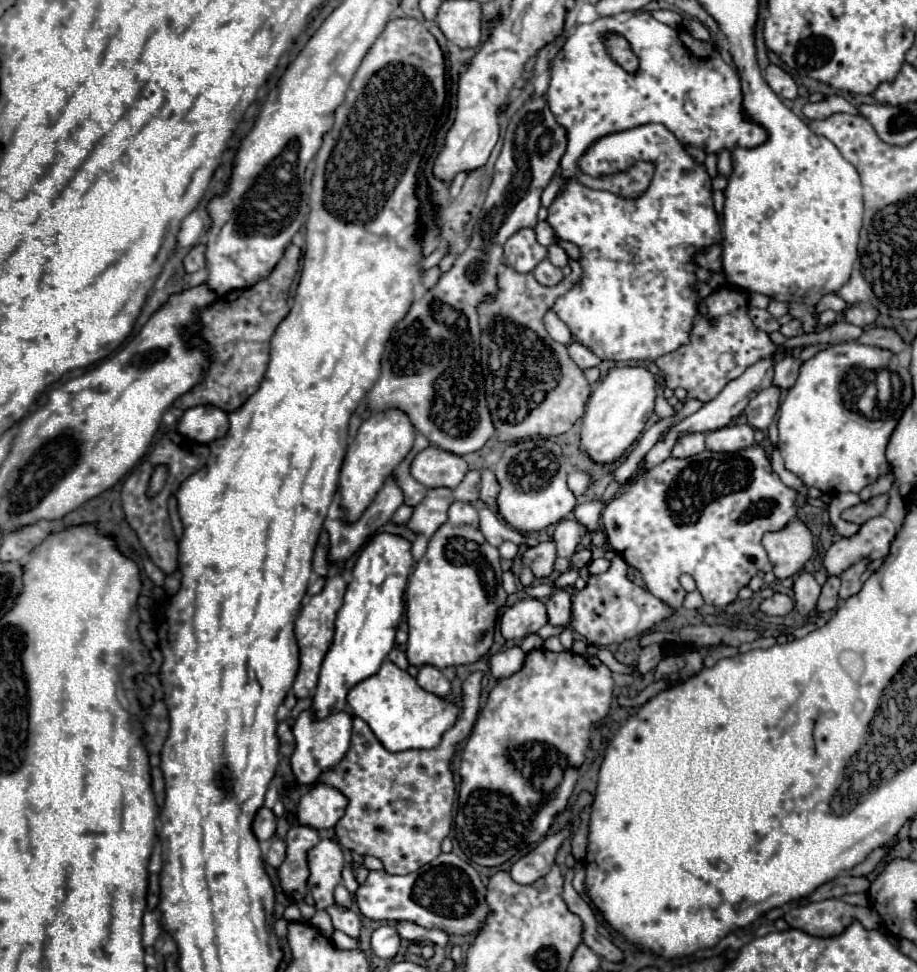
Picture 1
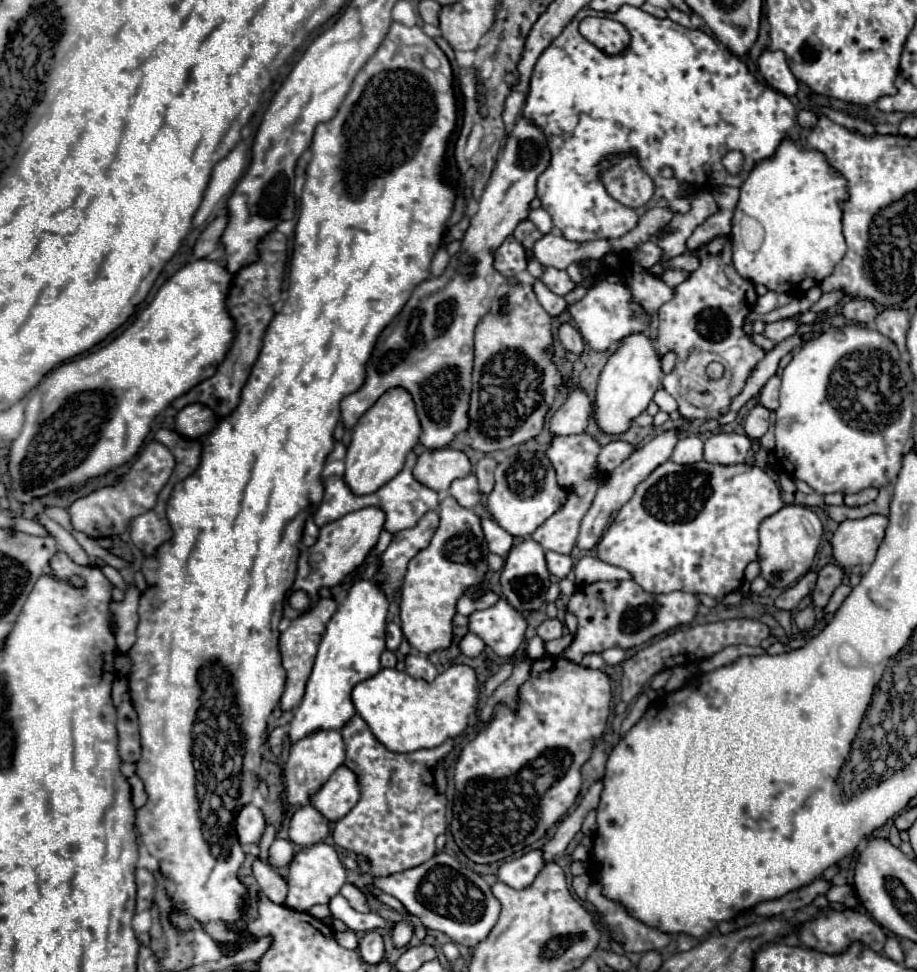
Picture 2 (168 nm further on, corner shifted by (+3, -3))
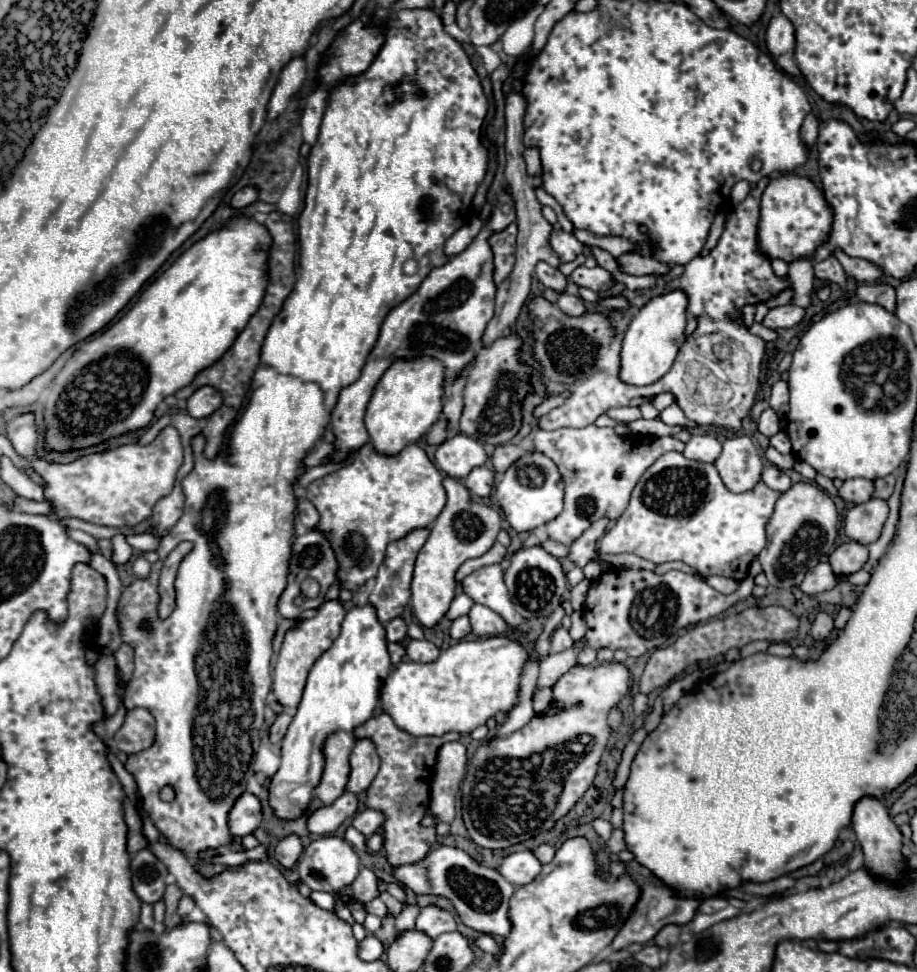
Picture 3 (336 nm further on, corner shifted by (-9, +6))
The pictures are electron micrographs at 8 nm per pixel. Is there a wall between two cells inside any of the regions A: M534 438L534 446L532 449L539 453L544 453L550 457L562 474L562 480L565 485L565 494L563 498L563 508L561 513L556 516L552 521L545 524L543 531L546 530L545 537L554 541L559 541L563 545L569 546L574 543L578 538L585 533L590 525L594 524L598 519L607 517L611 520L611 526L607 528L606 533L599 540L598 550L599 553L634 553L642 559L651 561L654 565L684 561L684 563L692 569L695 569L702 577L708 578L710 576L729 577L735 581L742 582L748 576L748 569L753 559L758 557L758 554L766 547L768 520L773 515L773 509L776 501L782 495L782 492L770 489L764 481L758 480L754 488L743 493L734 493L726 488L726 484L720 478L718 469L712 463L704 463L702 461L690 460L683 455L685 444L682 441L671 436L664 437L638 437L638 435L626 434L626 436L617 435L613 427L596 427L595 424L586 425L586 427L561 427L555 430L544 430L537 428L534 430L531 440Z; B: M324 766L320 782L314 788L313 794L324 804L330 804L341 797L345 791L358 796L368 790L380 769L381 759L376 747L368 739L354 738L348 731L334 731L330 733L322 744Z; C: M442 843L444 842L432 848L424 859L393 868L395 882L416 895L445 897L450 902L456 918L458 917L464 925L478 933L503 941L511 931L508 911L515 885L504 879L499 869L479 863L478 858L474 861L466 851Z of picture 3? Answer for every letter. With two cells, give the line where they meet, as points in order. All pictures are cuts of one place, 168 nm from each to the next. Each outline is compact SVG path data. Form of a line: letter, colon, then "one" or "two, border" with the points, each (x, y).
A: two, border (682, 452), (664, 452), (639, 477), (625, 508), (620, 516), (612, 521)
B: two, border (356, 740), (348, 758), (350, 769), (344, 785), (345, 790)
C: one

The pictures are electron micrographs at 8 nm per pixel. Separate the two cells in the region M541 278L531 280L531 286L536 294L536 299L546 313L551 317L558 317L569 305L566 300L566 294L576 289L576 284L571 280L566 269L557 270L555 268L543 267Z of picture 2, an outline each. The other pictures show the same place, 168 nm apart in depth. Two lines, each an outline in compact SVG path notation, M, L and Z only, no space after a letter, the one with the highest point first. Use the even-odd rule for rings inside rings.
M543 267L543 273L541 276L542 282L546 283L548 289L552 290L554 294L566 297L566 294L576 289L576 284L571 280L566 269L557 270L555 268Z
M533 278L531 280L531 286L541 307L551 317L558 317L558 315L561 315L567 309L569 304L566 302L565 297L554 294L552 290L548 289L546 283L542 282L541 278Z

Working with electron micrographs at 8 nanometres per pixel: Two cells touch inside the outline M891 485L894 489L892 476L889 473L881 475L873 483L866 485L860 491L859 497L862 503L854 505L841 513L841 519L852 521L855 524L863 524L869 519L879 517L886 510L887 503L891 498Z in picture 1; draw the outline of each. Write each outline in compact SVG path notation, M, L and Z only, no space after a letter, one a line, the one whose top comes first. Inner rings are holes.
M885 473L881 475L878 479L876 479L873 483L866 485L862 491L860 491L859 497L861 497L862 502L868 501L870 497L876 497L876 495L888 494L891 493L891 485L894 489L894 483L892 480L892 476L889 473Z
M888 493L870 497L868 501L864 501L843 511L841 513L841 519L844 519L844 521L852 521L855 524L863 524L869 521L869 519L879 517L886 510L891 496L891 493Z

